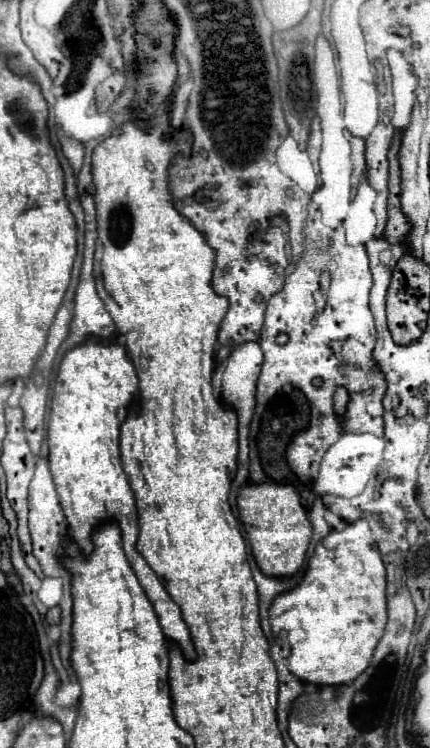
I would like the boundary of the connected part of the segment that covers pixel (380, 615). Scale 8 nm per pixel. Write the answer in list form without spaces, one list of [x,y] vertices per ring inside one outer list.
[[[356,520],[344,530],[332,530],[316,544],[302,580],[290,592],[278,594],[270,606],[270,626],[278,642],[290,644],[288,670],[316,686],[354,682],[370,664],[374,648],[386,628],[386,568],[366,520]]]

